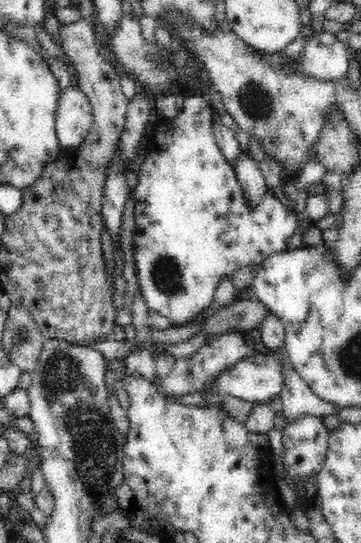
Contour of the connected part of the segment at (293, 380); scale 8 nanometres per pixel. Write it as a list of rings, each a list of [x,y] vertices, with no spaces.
[[[278,347],[273,353],[277,354],[279,360],[283,362],[283,371],[288,375],[284,390],[279,395],[282,400],[281,415],[286,417],[286,422],[294,422],[296,418],[302,418],[302,416],[323,418],[338,415],[340,408],[314,395],[308,384],[298,375],[287,356],[285,347]]]

